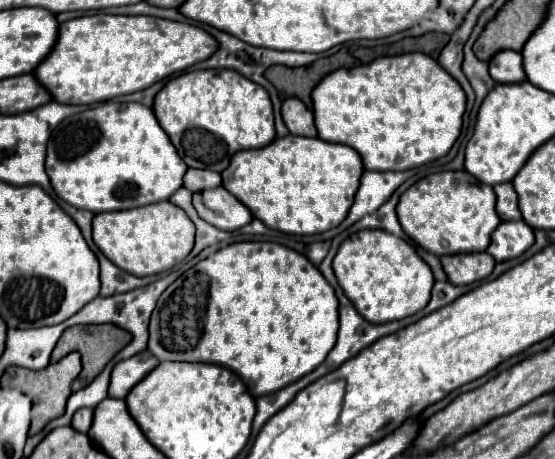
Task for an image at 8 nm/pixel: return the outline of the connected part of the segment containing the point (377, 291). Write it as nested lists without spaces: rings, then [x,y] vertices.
[[[361,229],[349,235],[333,259],[333,269],[341,289],[369,323],[387,323],[421,311],[435,283],[429,265],[415,253],[415,247],[383,229]]]

